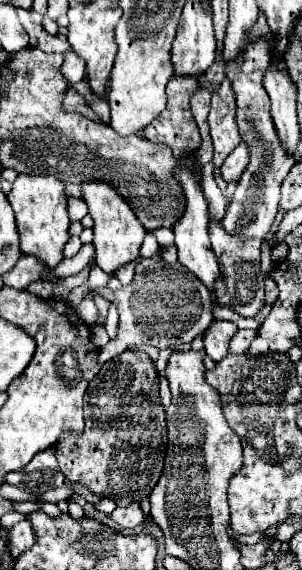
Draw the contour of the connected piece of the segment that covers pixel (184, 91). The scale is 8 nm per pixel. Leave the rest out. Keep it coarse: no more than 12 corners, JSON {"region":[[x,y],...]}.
{"region":[[172,77],[166,109],[144,129],[174,157],[202,145],[190,99],[200,83]]}

